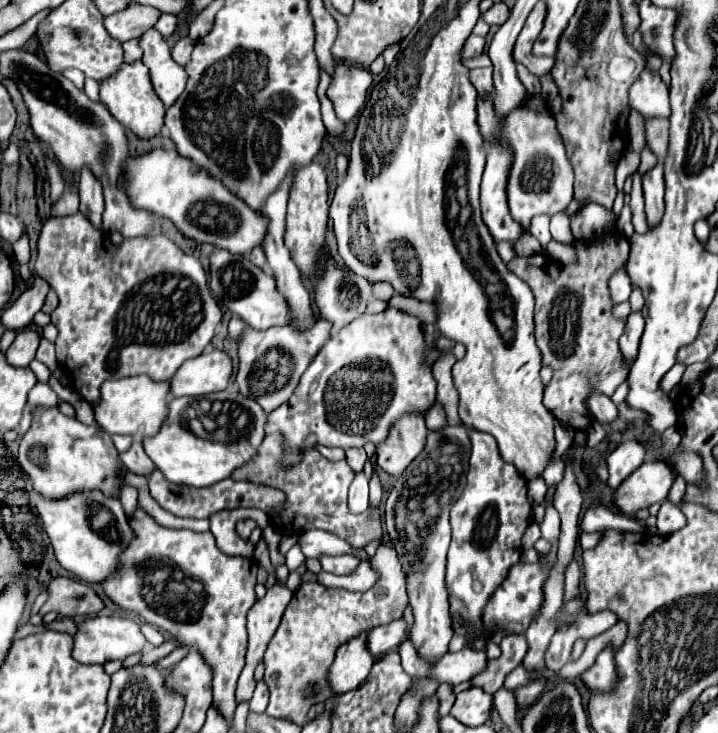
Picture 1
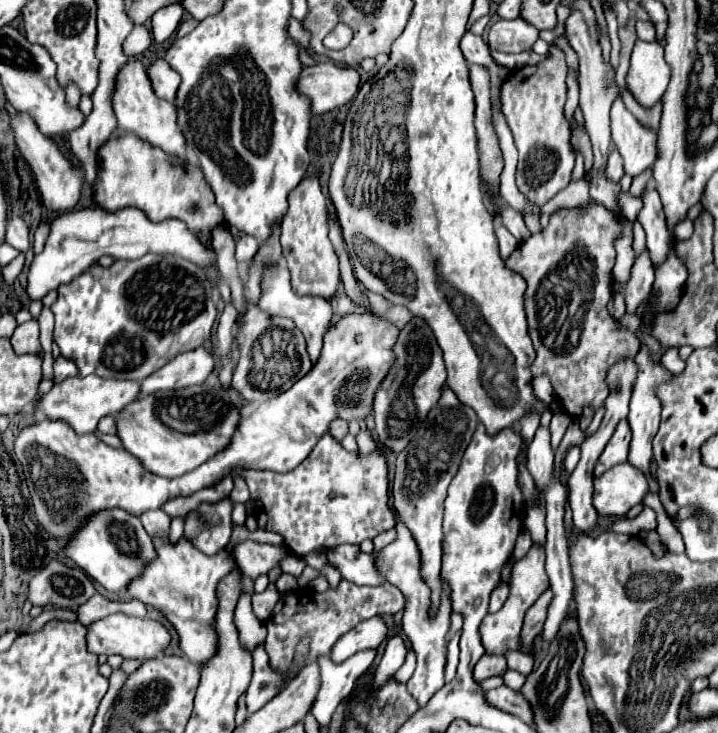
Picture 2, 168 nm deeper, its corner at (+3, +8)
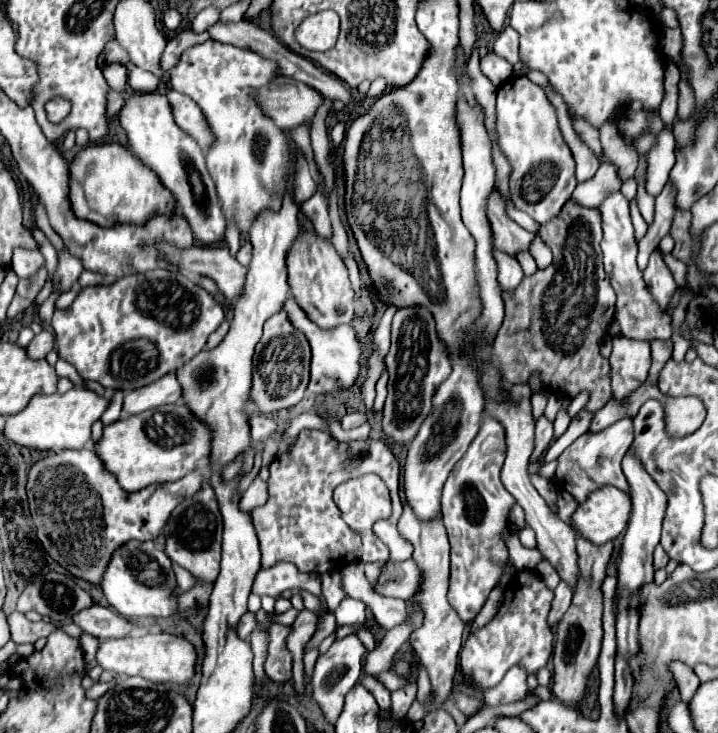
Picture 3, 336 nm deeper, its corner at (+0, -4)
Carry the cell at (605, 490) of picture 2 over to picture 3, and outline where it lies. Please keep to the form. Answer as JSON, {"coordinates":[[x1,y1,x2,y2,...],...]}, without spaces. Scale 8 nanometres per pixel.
{"coordinates":[[600,488,578,506,572,516,578,534,594,544,614,540,630,520,630,496,618,488]]}

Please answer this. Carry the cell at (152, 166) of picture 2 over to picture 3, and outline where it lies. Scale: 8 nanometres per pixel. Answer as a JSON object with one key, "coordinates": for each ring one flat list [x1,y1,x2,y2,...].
{"coordinates":[[118,142,88,146,76,154,74,162,70,162,70,204,78,218,104,228,114,224,146,224,154,212,176,212,172,192]]}

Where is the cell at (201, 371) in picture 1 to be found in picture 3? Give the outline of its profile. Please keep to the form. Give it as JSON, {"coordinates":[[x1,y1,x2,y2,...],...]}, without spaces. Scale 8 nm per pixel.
{"coordinates":[[166,374,162,380,148,384,146,388,136,388,124,396,124,410,128,414,142,414,150,408,162,404,174,404,182,398,182,384,178,384,176,374]]}

